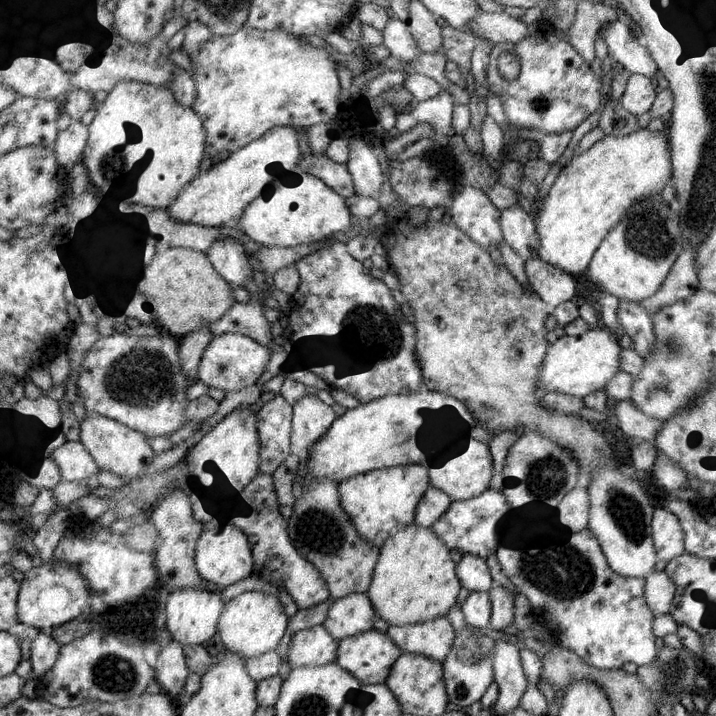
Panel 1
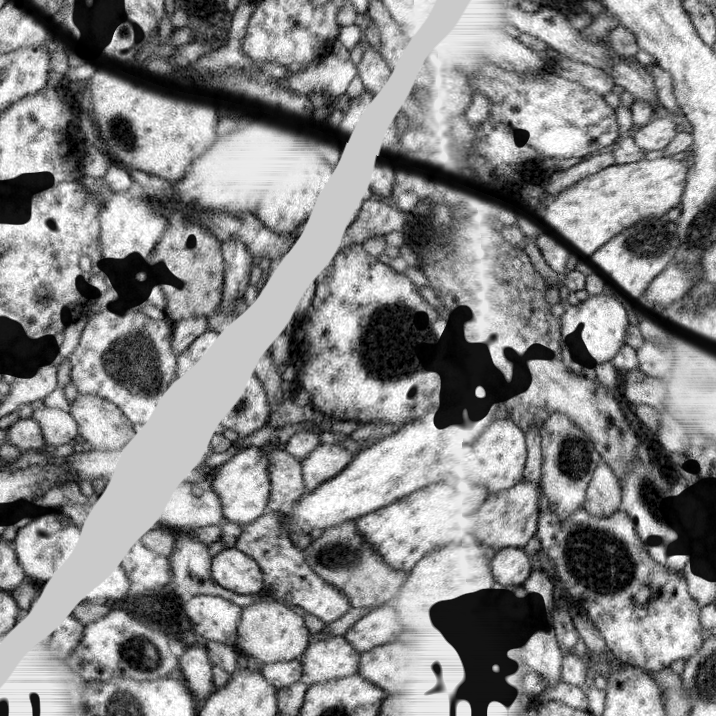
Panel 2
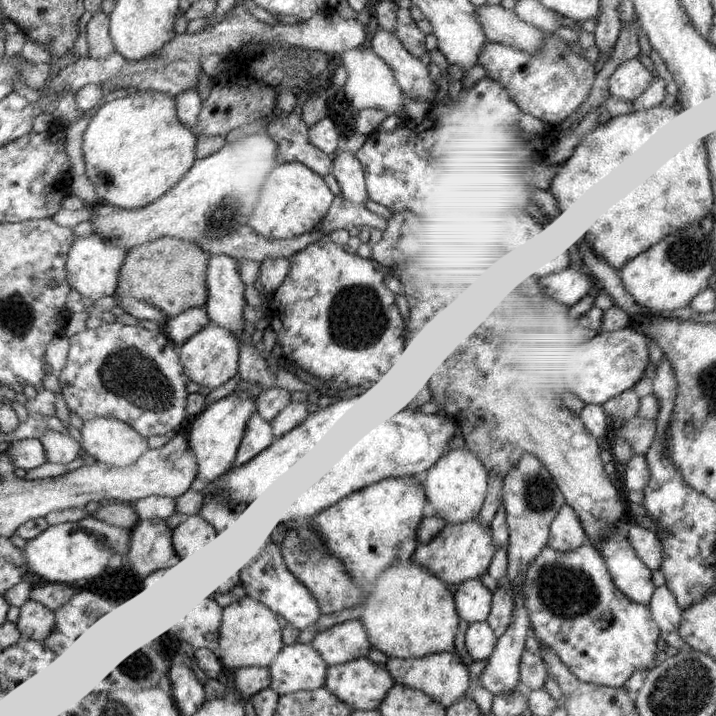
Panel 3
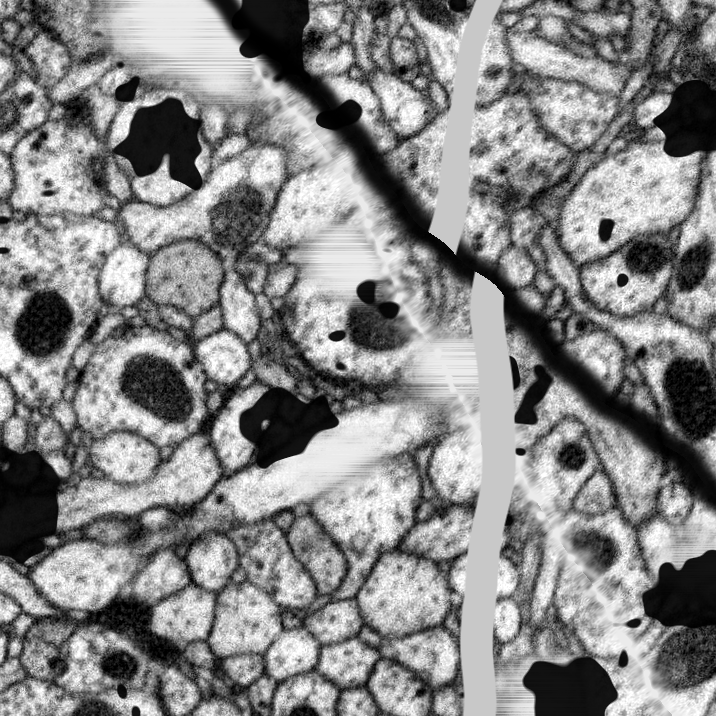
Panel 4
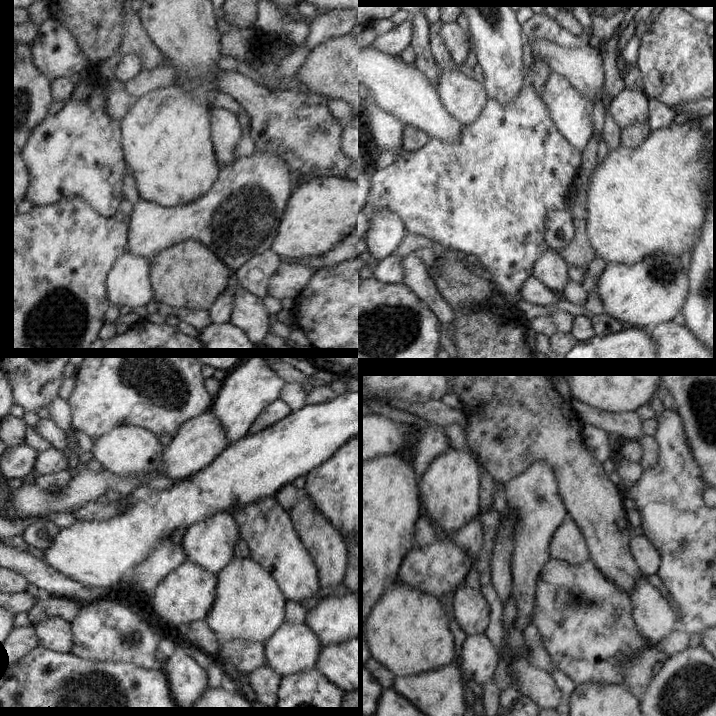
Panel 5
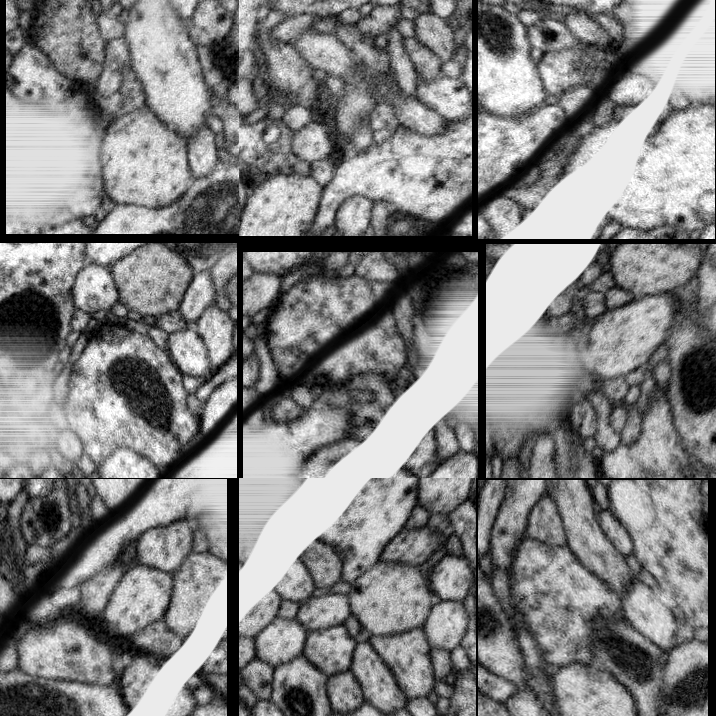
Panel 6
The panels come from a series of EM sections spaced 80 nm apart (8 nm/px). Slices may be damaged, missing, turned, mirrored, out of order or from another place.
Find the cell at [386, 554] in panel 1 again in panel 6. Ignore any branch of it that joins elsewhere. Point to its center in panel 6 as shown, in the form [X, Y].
[387, 599]

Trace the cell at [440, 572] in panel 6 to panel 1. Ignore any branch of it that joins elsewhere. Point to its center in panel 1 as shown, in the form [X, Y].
[473, 572]

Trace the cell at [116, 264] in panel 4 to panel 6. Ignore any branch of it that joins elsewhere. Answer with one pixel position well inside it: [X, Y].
[97, 290]

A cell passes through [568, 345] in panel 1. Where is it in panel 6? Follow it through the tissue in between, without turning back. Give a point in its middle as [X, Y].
[620, 341]

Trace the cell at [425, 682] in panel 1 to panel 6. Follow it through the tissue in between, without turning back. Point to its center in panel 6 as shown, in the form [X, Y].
[379, 685]

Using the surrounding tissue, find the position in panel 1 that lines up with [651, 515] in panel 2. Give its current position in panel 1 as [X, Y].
[623, 533]

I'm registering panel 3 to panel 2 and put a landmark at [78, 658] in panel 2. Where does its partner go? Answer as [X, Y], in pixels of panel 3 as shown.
[49, 637]

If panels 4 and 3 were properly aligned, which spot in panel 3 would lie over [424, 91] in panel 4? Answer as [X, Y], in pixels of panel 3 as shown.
[435, 67]

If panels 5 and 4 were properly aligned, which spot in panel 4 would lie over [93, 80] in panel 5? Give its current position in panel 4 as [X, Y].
[83, 91]

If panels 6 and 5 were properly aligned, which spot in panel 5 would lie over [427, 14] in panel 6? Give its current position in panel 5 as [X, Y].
[453, 20]

